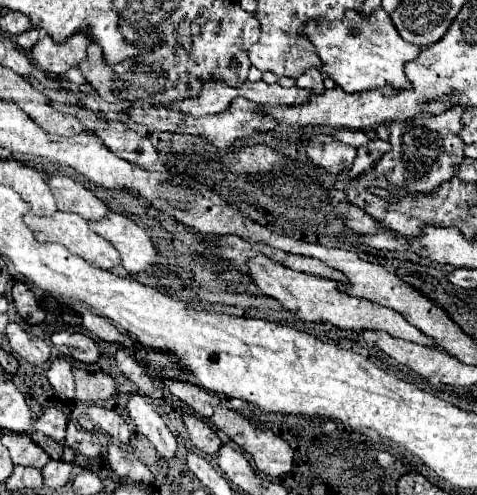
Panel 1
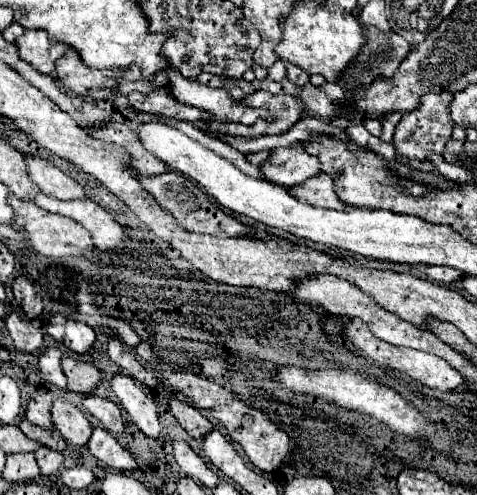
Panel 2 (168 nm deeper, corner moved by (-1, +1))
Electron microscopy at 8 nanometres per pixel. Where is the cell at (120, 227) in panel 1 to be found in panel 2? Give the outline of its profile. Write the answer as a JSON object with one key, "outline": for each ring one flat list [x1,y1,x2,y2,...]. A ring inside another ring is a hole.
{"outline":[[40,194,40,196,36,196,34,202,44,210,64,214,64,216,84,224,86,230,92,234,98,250,112,252,112,250,120,248,124,244,124,240,128,238,126,230,112,218,112,214,92,200,62,202,62,200,54,200,46,194]]}

